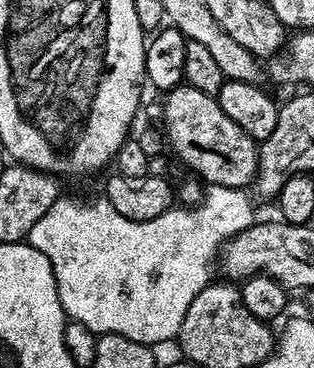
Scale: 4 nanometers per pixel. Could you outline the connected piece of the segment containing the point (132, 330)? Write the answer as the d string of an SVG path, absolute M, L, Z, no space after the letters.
M212 184L205 189L204 199L201 202L193 206L175 206L151 220L129 220L124 218L124 214L116 214L116 210L112 210L112 206L105 198L90 201L60 198L54 203L52 210L48 210L48 214L44 214L44 218L40 218L40 222L36 222L36 226L32 226L28 242L36 250L40 250L40 254L44 254L44 258L48 258L52 262L52 270L56 278L62 309L73 323L75 320L76 323L83 324L88 331L94 332L93 334L111 332L112 334L120 334L124 338L132 338L132 342L159 346L158 344L164 343L165 340L173 341L177 337L180 326L184 322L184 314L188 314L188 306L192 306L192 298L196 298L196 294L200 294L200 290L204 290L207 284L211 283L210 267L213 264L215 267L222 245L236 234L248 230L256 223L254 204L250 201L248 193L251 196L249 191L241 188L229 188L228 186Z

